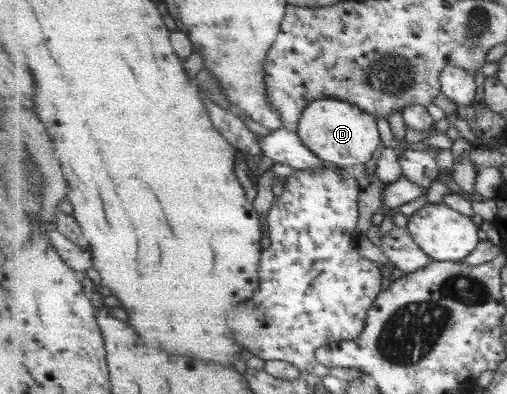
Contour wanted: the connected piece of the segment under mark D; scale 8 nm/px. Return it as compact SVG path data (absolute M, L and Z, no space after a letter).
M324 98L308 104L303 111L297 132L304 145L322 161L326 161L332 167L357 171L364 168L374 157L374 153L379 151L381 142L376 118L351 102L340 101L339 98Z

